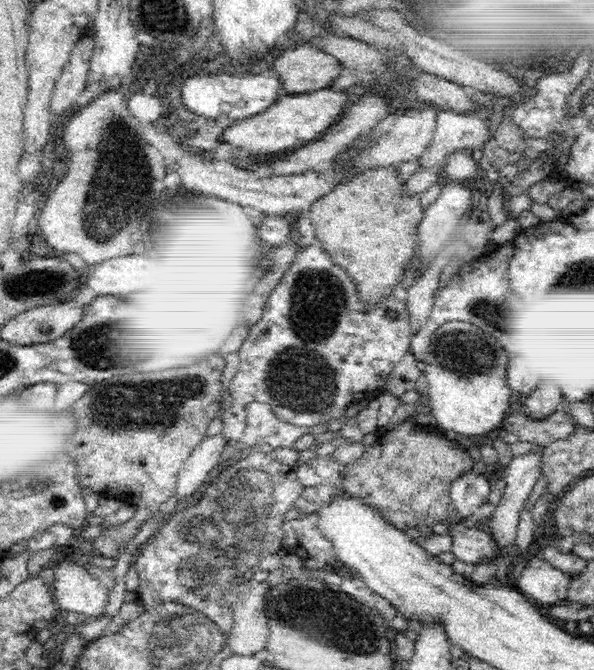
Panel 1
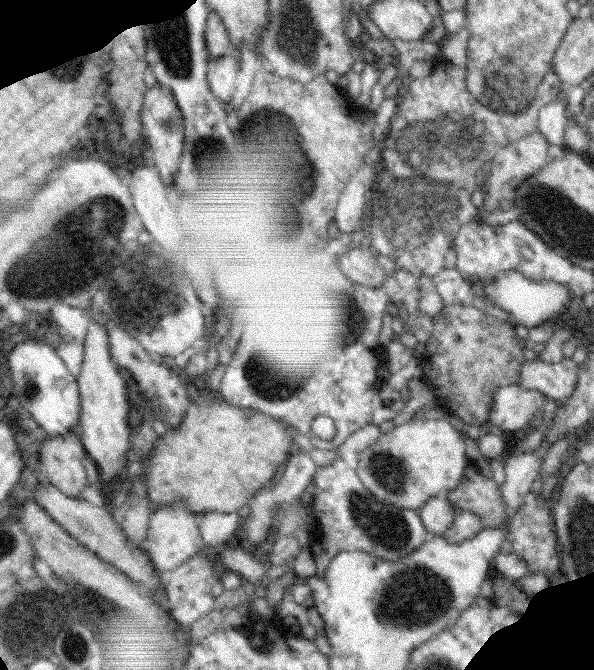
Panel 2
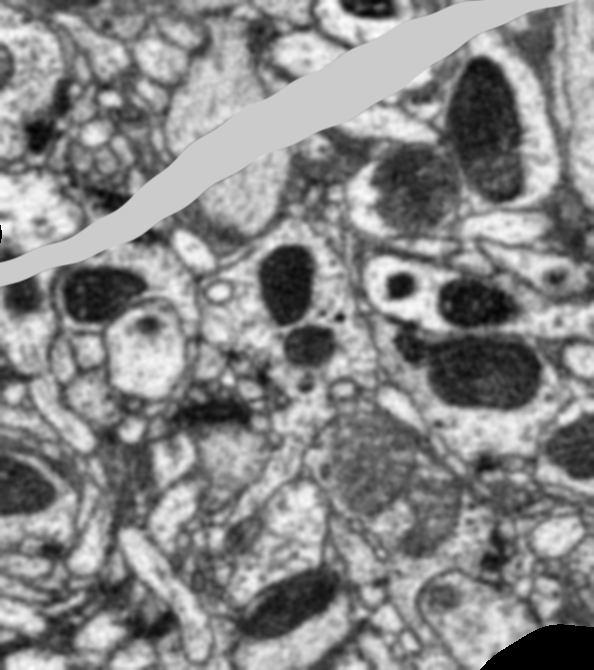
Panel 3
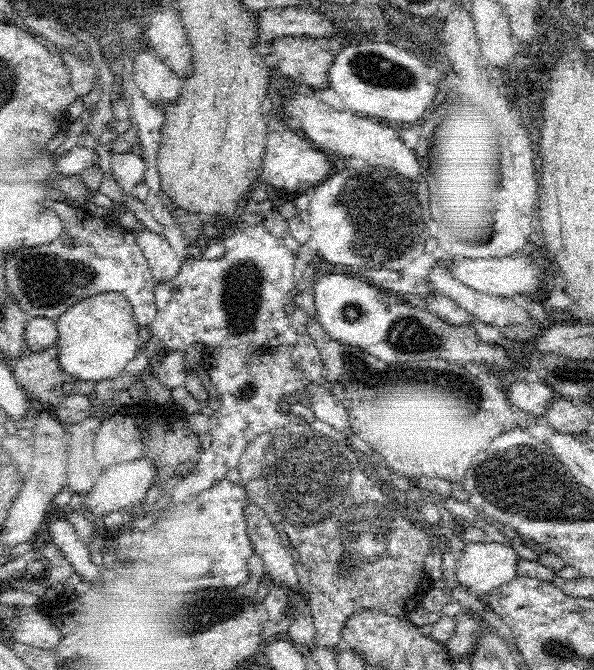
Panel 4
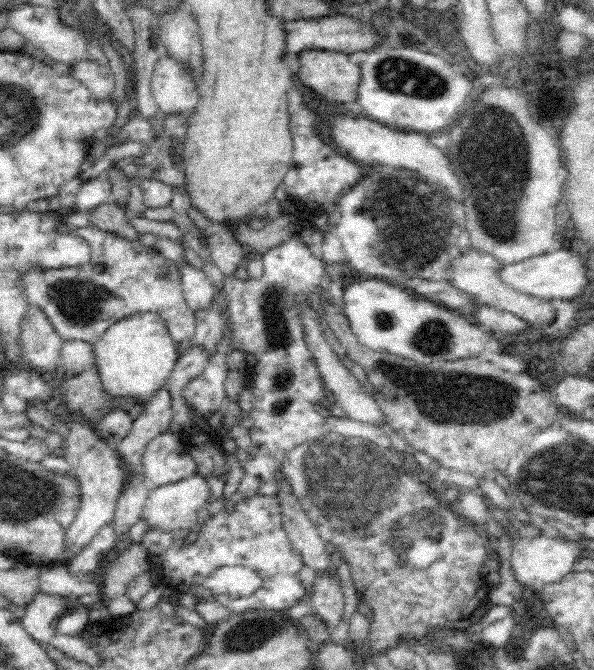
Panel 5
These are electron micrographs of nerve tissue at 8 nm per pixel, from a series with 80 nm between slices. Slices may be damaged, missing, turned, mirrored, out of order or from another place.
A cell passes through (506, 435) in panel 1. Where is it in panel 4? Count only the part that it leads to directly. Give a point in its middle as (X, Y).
(40, 375)

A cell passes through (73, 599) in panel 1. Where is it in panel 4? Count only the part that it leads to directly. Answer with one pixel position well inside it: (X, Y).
(483, 567)

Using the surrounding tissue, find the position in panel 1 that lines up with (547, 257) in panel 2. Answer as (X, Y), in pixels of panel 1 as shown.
(350, 591)

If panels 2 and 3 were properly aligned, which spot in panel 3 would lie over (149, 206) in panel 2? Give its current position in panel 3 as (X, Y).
(487, 224)

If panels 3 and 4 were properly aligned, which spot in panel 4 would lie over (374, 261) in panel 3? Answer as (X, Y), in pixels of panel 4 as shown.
(333, 284)

